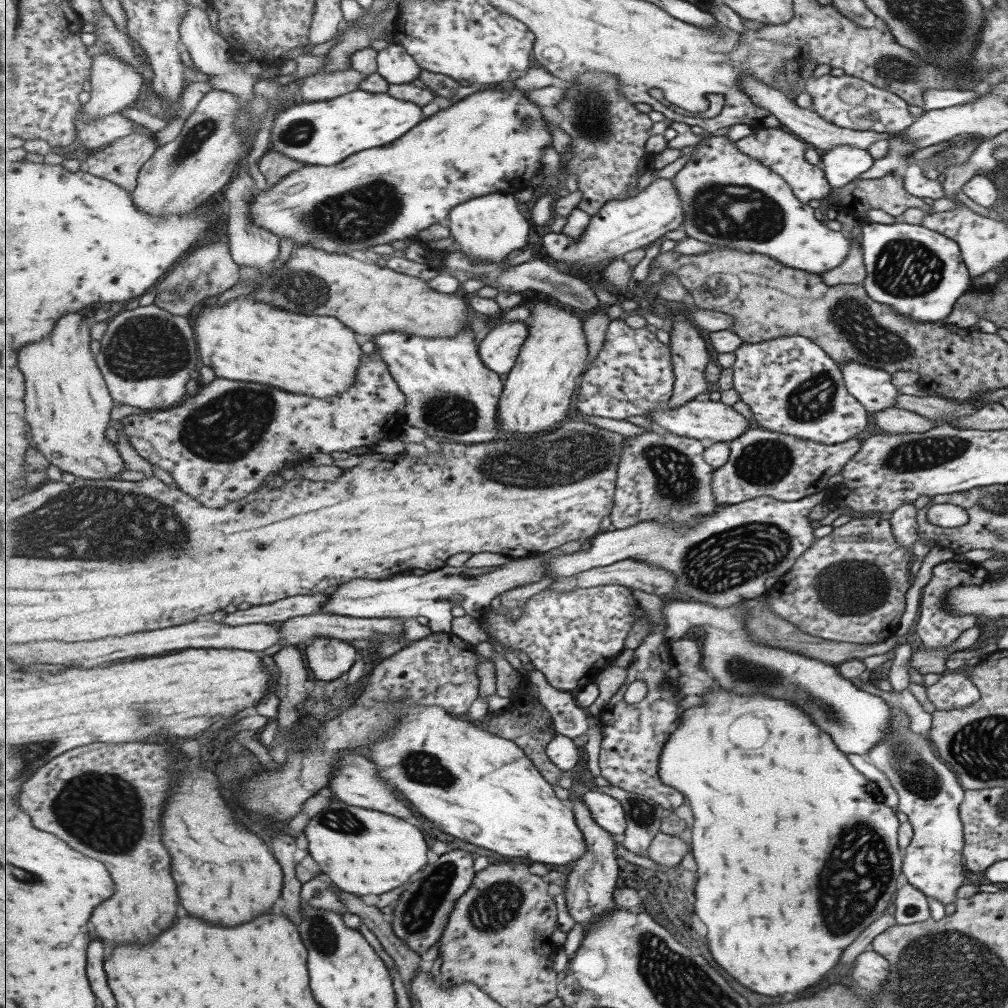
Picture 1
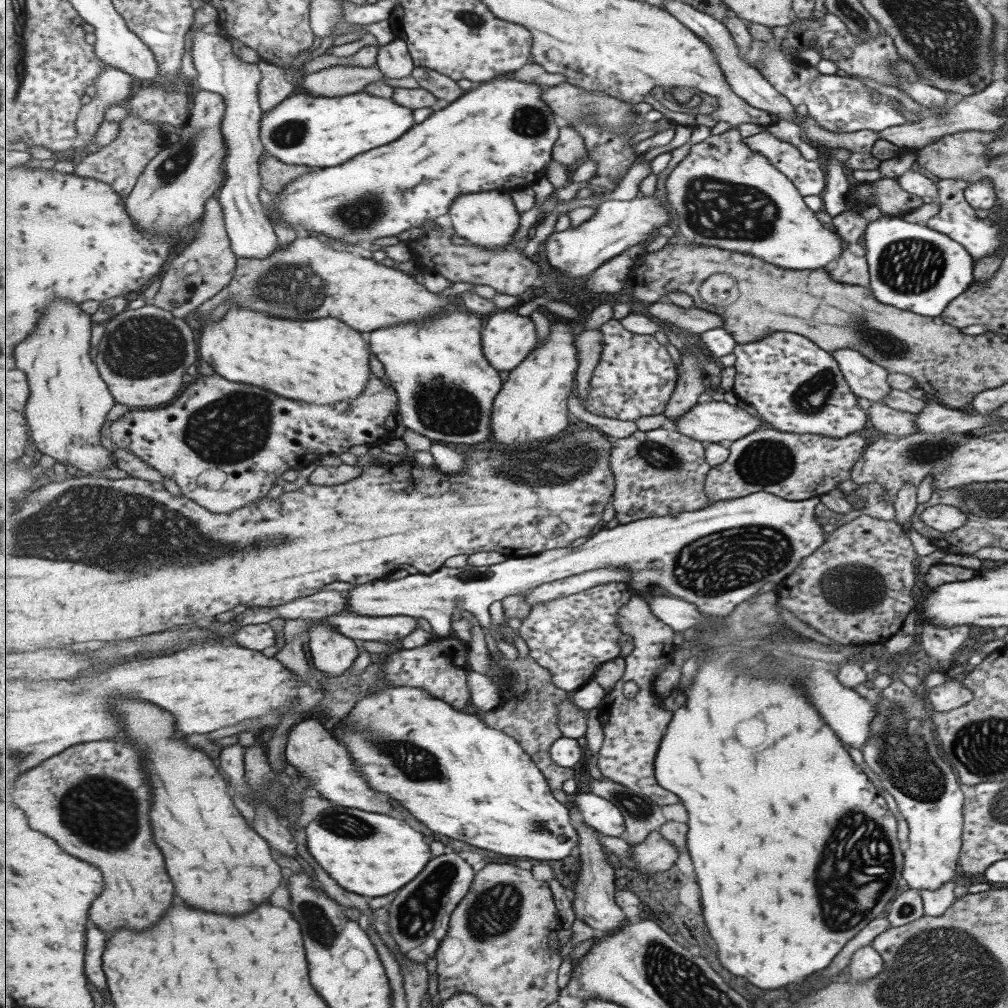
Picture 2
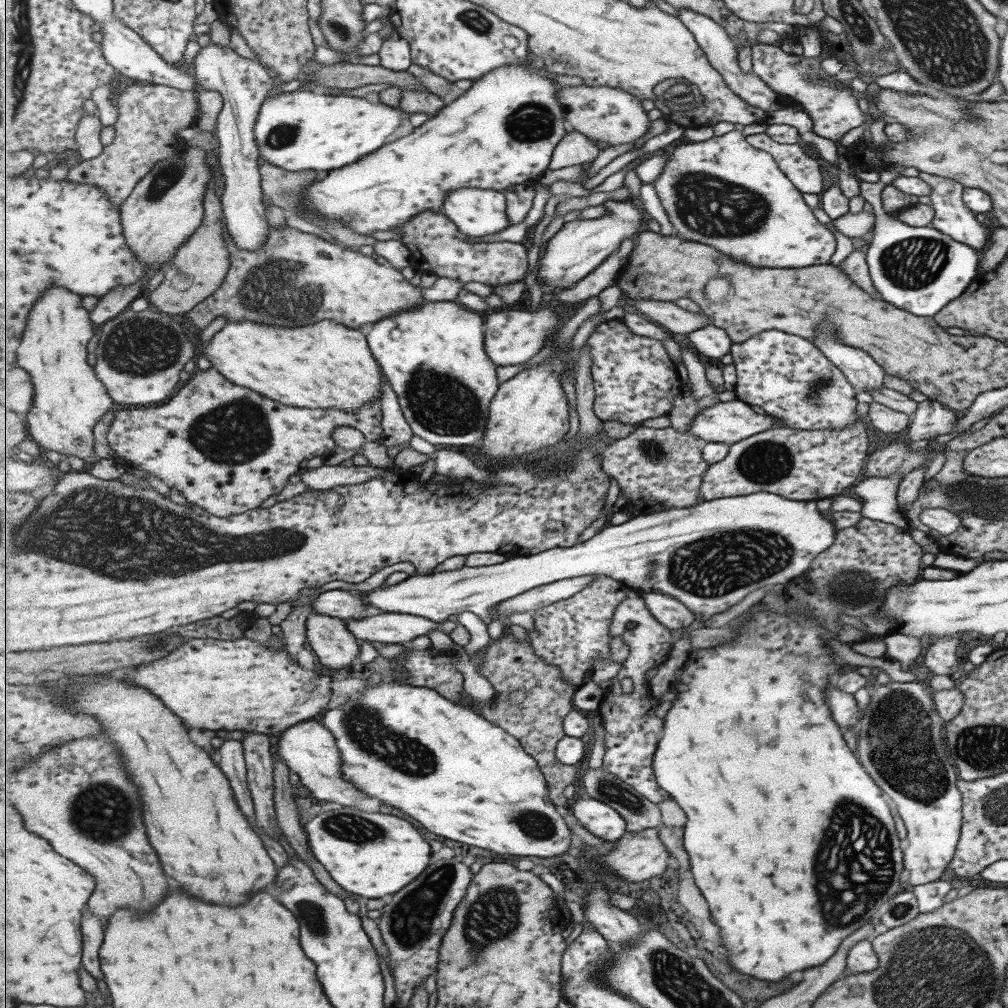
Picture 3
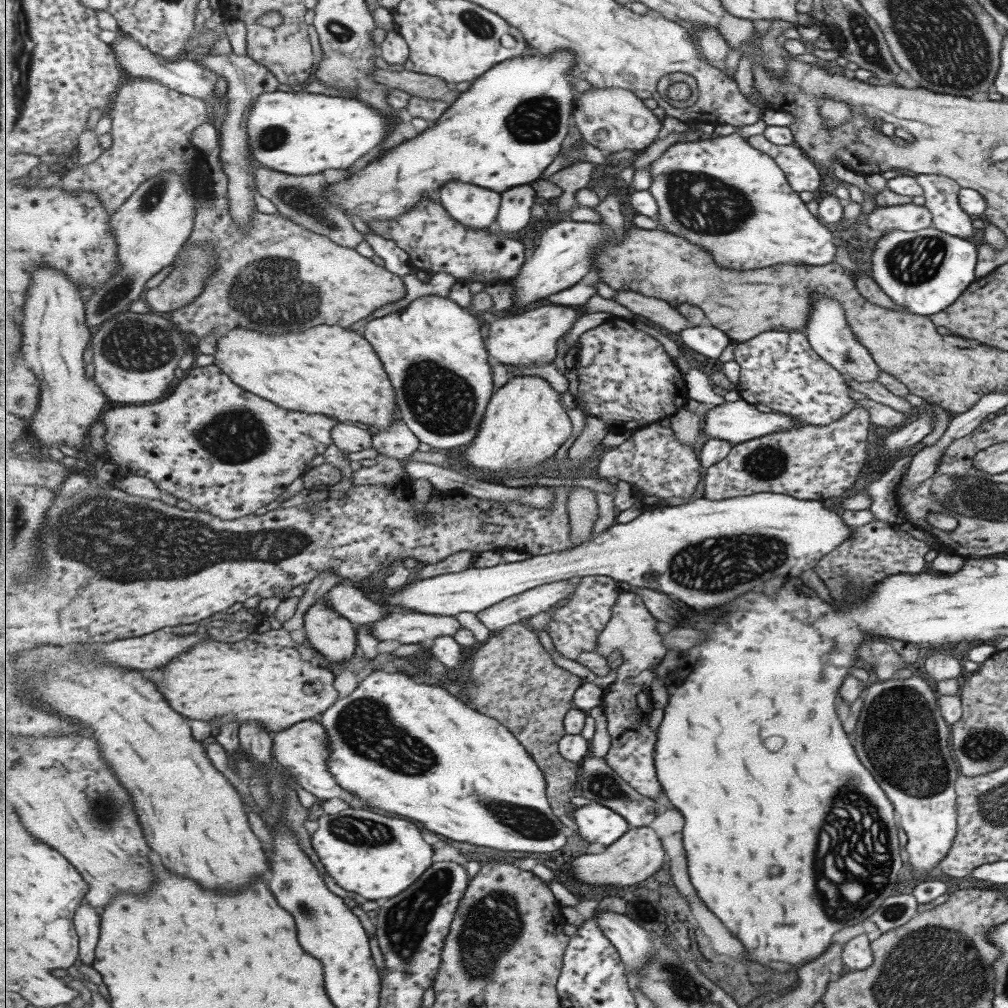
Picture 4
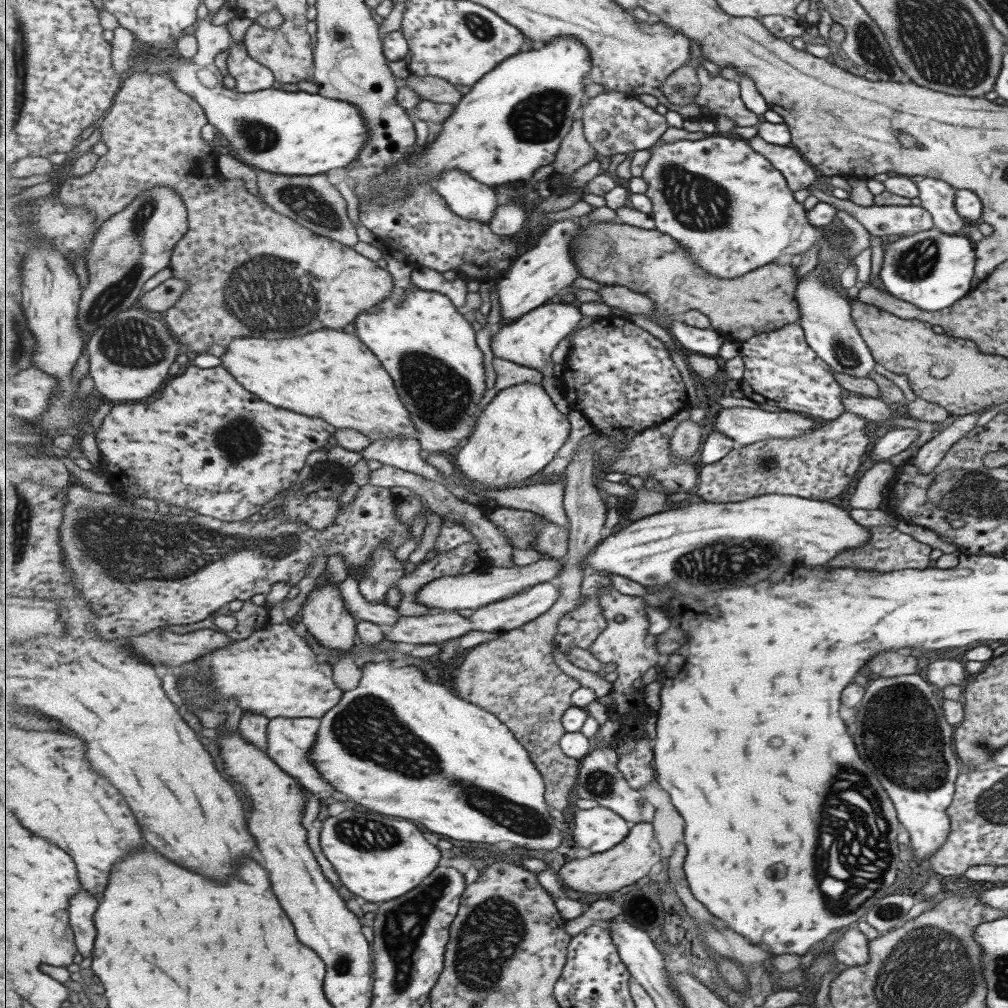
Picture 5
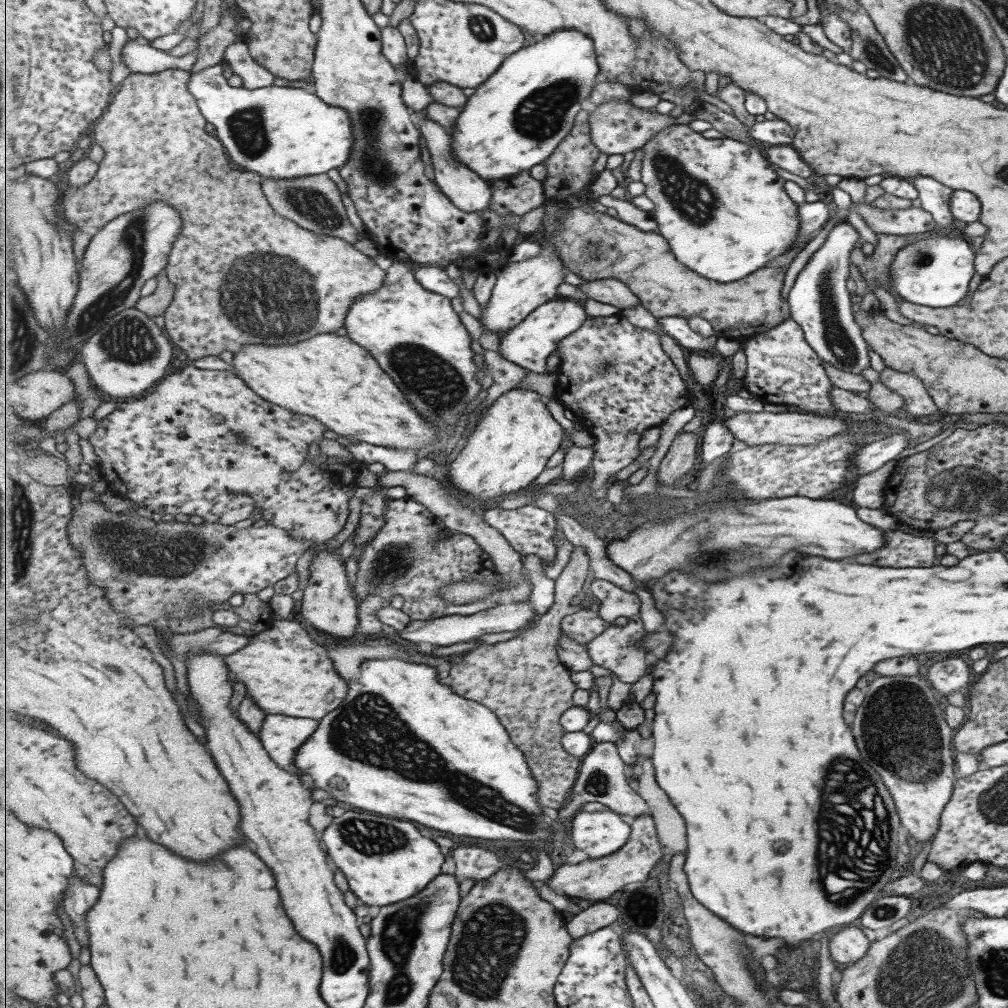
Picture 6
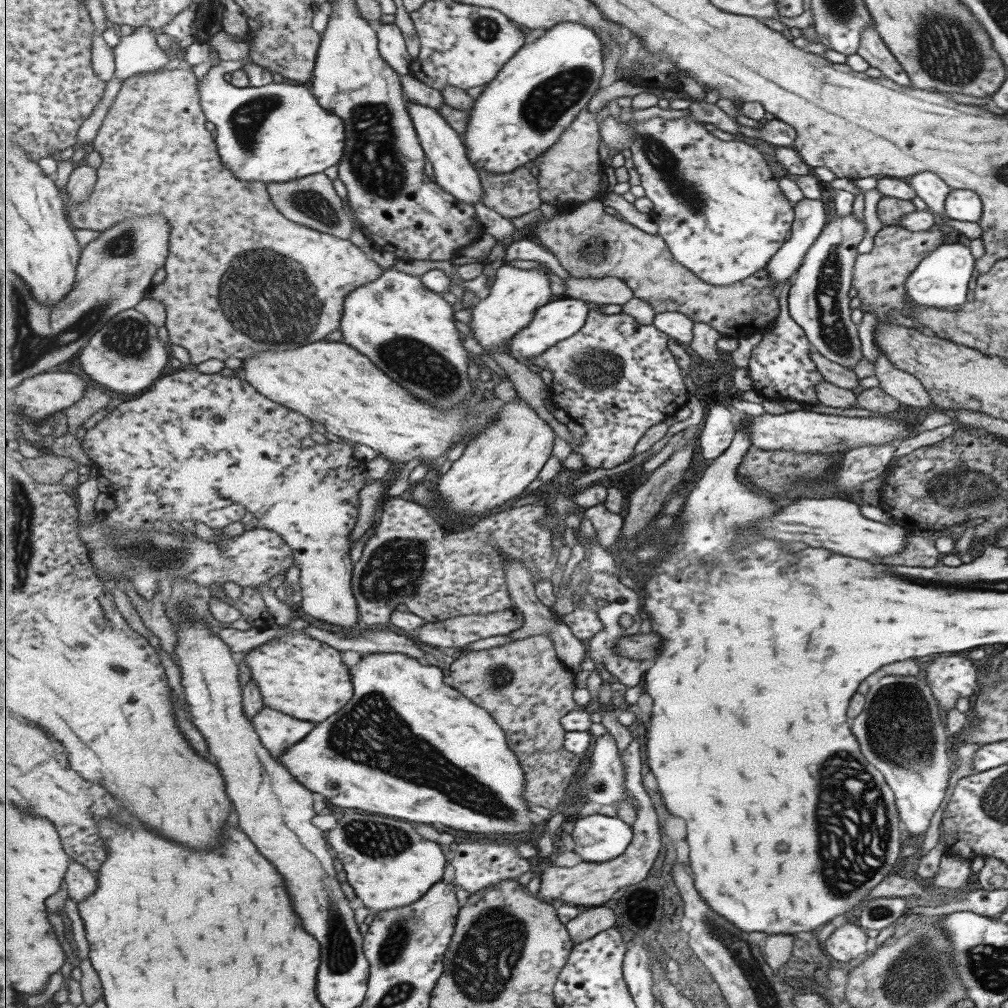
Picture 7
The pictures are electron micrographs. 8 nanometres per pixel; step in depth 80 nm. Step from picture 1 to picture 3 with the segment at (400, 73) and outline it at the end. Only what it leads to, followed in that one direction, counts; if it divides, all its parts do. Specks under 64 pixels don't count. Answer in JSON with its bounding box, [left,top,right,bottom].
[379,31,413,71]

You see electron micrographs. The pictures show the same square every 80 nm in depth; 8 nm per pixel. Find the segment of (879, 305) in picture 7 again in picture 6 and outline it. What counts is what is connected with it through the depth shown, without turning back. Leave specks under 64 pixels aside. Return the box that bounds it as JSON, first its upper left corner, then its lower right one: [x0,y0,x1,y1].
[850,234,917,295]

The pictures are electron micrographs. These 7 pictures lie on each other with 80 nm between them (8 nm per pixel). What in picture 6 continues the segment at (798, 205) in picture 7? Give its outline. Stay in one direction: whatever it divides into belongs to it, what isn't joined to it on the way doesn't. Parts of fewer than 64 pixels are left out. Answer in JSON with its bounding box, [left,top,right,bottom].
[793,201,829,252]

